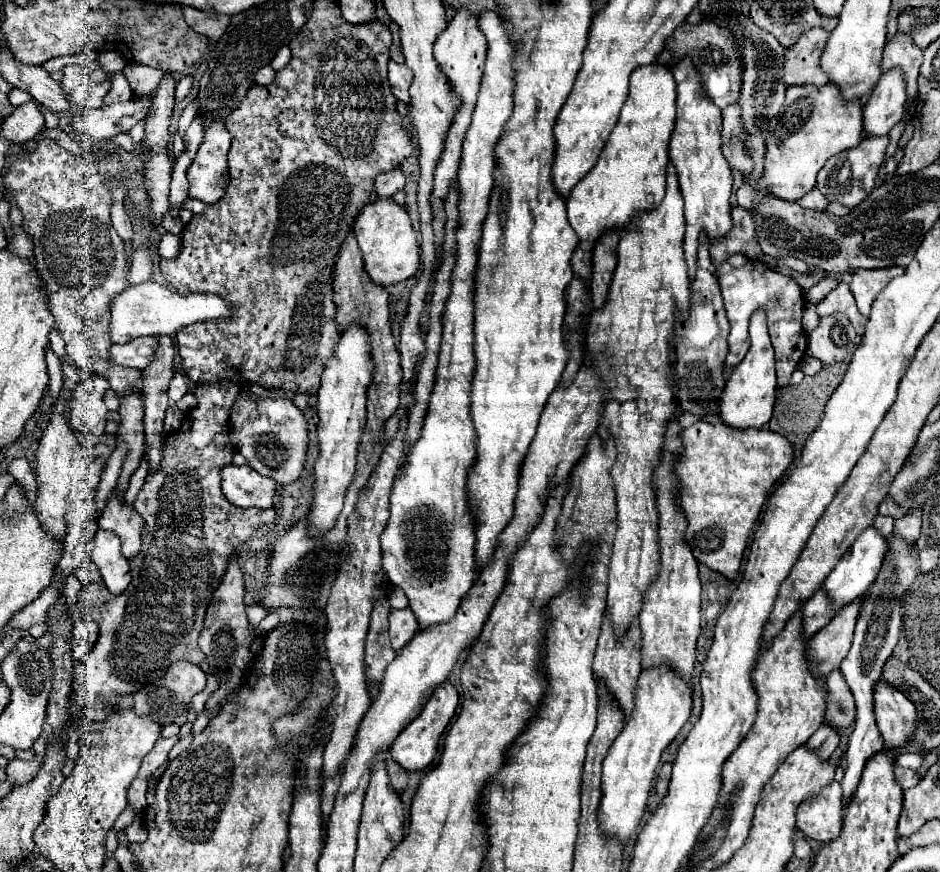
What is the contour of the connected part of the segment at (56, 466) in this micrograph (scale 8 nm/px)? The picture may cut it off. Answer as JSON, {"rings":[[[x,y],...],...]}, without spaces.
{"rings":[[[56,401],[54,413],[44,429],[44,435],[40,439],[40,447],[36,451],[36,479],[38,479],[38,495],[34,501],[34,513],[38,515],[42,529],[48,531],[54,539],[64,541],[66,537],[66,497],[70,493],[70,485],[76,477],[76,473],[80,469],[86,467],[88,459],[86,459],[86,451],[82,449],[78,437],[74,435],[74,431],[68,427],[68,419],[66,419],[66,409],[62,401]]]}

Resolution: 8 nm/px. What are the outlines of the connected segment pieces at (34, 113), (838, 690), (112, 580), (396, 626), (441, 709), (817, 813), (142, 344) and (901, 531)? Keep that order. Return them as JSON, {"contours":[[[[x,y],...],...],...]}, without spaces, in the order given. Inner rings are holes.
{"contours":[[[[30,101],[14,109],[14,113],[2,123],[2,137],[12,143],[26,143],[36,137],[44,127],[44,117],[38,111],[38,101]]],[[[834,669],[824,683],[828,695],[826,695],[826,715],[824,715],[824,725],[836,727],[836,731],[844,731],[854,723],[856,717],[856,705],[854,705],[854,695],[842,679],[842,671]]],[[[98,529],[92,539],[92,561],[98,565],[104,585],[110,589],[112,595],[126,591],[130,583],[130,567],[128,559],[120,551],[120,539],[112,531]]],[[[410,607],[406,609],[392,609],[390,611],[390,641],[392,649],[398,651],[402,649],[412,635],[418,633],[418,619],[414,619],[414,613]]],[[[442,683],[440,687],[436,687],[434,695],[430,695],[430,699],[426,701],[426,707],[422,707],[420,715],[414,721],[410,721],[410,725],[404,727],[404,731],[400,731],[400,735],[394,739],[394,743],[390,747],[390,757],[400,767],[404,767],[406,771],[426,769],[432,763],[432,759],[436,757],[436,753],[438,753],[440,737],[442,737],[446,725],[450,723],[450,719],[454,717],[456,707],[458,707],[456,689],[450,683]]],[[[832,781],[814,799],[804,801],[796,813],[798,829],[814,841],[828,843],[842,829],[842,787]]],[[[138,337],[124,345],[112,345],[108,359],[114,365],[144,369],[154,359],[154,351],[156,351],[156,337]]],[[[914,509],[912,515],[906,515],[902,519],[894,521],[894,533],[904,537],[906,541],[916,541],[920,535],[920,517],[922,517],[922,509]]]]}

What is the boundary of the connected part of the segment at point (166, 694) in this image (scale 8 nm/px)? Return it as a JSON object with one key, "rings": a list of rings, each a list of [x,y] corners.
{"rings":[[[178,661],[178,663],[172,663],[160,679],[156,679],[154,683],[142,687],[142,691],[136,691],[132,695],[132,709],[136,715],[148,715],[160,727],[166,727],[170,723],[176,723],[182,727],[186,723],[186,707],[184,705],[188,705],[192,701],[192,697],[196,693],[200,693],[204,687],[206,687],[206,673],[194,663]]]}

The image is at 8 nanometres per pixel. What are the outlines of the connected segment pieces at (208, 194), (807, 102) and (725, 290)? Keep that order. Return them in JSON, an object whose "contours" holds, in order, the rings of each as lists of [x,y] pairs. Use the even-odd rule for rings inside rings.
{"contours":[[[[214,123],[206,131],[198,155],[188,169],[190,197],[212,205],[224,195],[228,187],[226,155],[230,141],[230,133],[222,123]]],[[[828,83],[824,87],[790,87],[786,89],[786,99],[782,111],[770,121],[766,135],[766,155],[764,173],[756,183],[754,207],[768,193],[778,199],[798,201],[816,185],[816,175],[824,163],[862,141],[862,103],[846,103],[840,97],[836,85]]],[[[748,259],[742,267],[732,267],[730,263],[722,263],[716,269],[716,277],[720,281],[726,315],[730,319],[730,335],[728,335],[728,355],[724,365],[736,367],[746,351],[748,351],[748,319],[758,309],[764,307],[768,315],[768,329],[772,337],[772,345],[776,351],[776,375],[778,387],[790,385],[792,373],[798,369],[802,359],[806,357],[806,333],[802,329],[802,313],[804,313],[804,297],[800,285],[790,277],[778,271],[772,271],[758,259]]]]}

